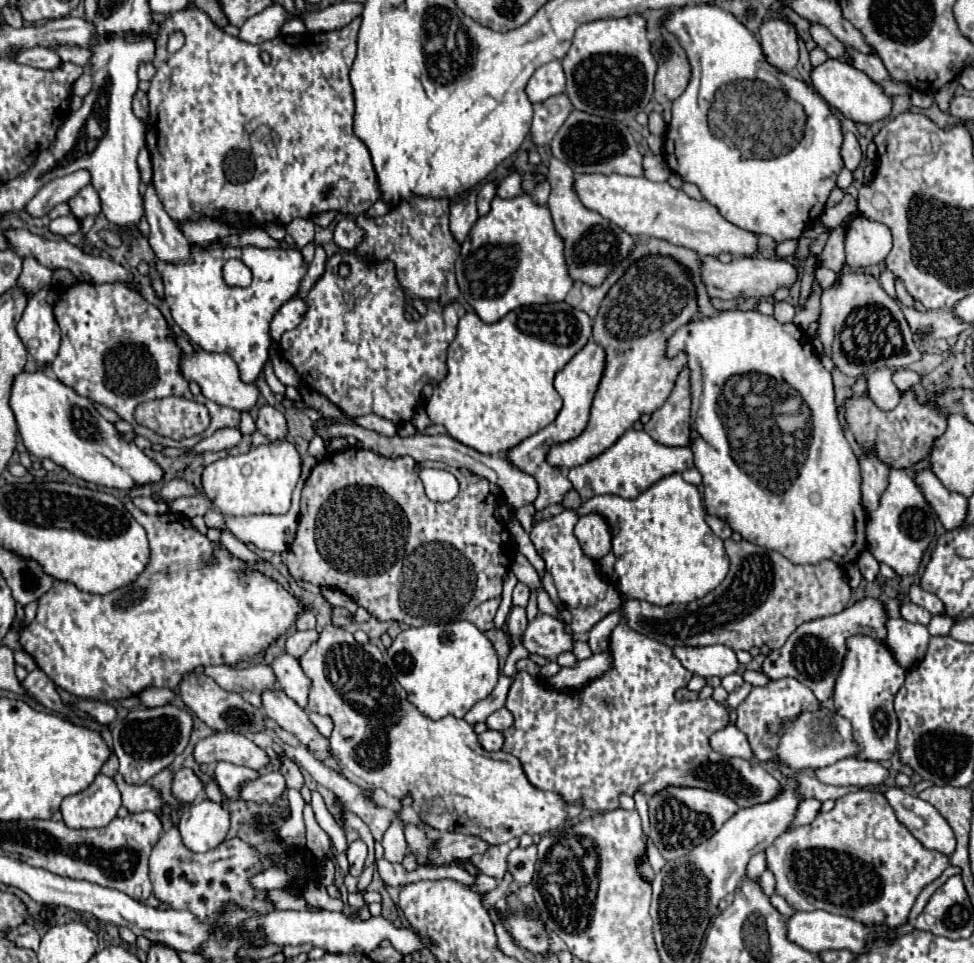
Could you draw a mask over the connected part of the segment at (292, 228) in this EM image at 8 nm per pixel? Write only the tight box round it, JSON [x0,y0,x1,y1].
[286,220,314,248]

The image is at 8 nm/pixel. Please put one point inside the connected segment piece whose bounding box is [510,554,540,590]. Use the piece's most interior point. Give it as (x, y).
(523, 570)

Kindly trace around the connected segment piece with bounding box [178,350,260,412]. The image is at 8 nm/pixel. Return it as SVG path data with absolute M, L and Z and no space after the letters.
M196 350L192 354L180 354L178 370L188 382L196 382L202 388L202 394L216 404L230 406L238 412L242 412L242 410L248 412L258 400L258 394L260 394L258 386L256 384L244 384L240 380L238 366L234 364L234 360L228 354L210 354L204 350Z

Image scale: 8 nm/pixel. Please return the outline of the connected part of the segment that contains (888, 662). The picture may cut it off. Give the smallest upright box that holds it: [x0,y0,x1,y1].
[834,634,906,760]

